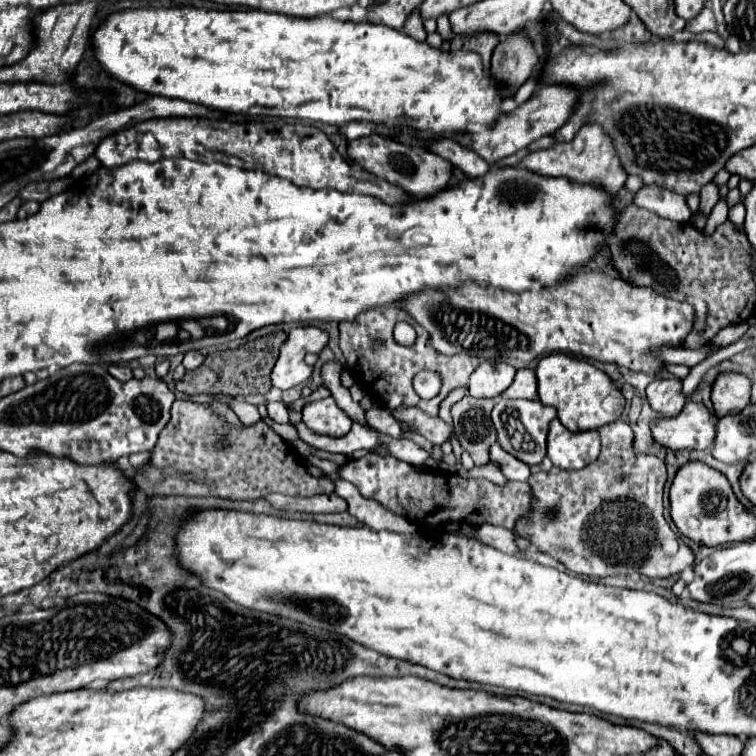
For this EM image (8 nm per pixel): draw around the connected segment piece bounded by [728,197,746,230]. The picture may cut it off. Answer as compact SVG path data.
M743 197L739 203L729 209L728 218L735 225L736 229L740 230L743 228L743 223L745 219L745 207L742 203Z

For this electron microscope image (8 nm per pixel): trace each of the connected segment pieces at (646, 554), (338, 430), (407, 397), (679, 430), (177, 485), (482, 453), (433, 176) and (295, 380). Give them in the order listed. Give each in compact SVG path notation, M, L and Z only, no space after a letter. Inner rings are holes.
M615 420L611 424L605 424L599 428L599 434L601 434L601 454L599 458L595 460L595 464L589 464L587 468L579 470L579 472L567 472L567 470L561 470L561 468L551 468L549 472L537 472L537 474L531 474L529 478L529 486L531 486L531 494L533 494L533 500L531 500L531 510L529 514L519 520L519 524L515 524L515 534L517 536L523 536L525 540L529 540L539 552L543 554L549 554L549 556L563 556L563 564L575 572L575 574L587 574L587 576L599 576L599 578L605 578L605 576L627 576L627 574L633 574L633 572L639 572L641 576L647 576L647 578L667 578L667 576L675 576L675 574L681 574L685 568L689 568L695 560L695 554L691 552L691 548L675 548L675 550L669 550L669 546L665 546L667 540L671 542L677 542L677 536L675 532L669 528L665 516L663 516L663 488L665 488L665 482L667 482L667 468L665 468L665 462L659 460L657 456L653 454L635 454L633 450L633 430L631 426L625 422L625 420ZM545 510L555 510L555 516L545 516Z
M335 398L307 402L303 406L303 422L317 434L345 436L351 430L351 418L337 406Z
M371 308L371 312L359 316L359 320L339 324L341 332L341 350L347 358L347 368L355 376L355 380L381 404L387 406L387 410L395 410L399 406L419 406L423 412L437 416L439 404L447 394L457 388L465 386L471 372L475 370L471 364L471 358L467 354L455 354L455 356L443 356L439 354L429 340L429 334L425 328L421 328L415 320L411 320L409 314L405 314L399 308ZM397 322L409 322L415 332L417 340L413 346L401 346L393 340L393 328ZM381 338L381 340L377 340ZM421 370L435 370L443 378L441 392L431 400L421 400L413 390L413 376Z
M687 400L683 412L677 416L661 416L651 422L655 442L669 450L705 450L713 446L715 426L711 424L711 412L693 400Z
M175 400L171 408L171 420L167 428L159 434L155 448L147 464L137 470L137 490L145 494L159 494L159 496L221 496L229 500L259 500L271 492L287 494L287 496L315 496L315 494L331 494L335 492L335 484L329 478L313 478L297 452L279 436L275 434L265 420L259 420L251 426L233 426L227 422L225 416L213 412L207 404L191 402L191 400Z
M463 396L451 408L453 428L463 450L467 450L475 466L485 466L489 462L489 446L497 440L495 426L491 424L493 400L481 400L473 396Z
M377 134L349 142L349 156L371 174L389 180L395 186L401 186L405 192L409 192L415 198L427 198L433 196L435 192L441 192L451 180L451 170L453 170L451 162L433 154L431 150L397 144L395 140L385 140Z
M297 326L291 328L287 342L281 348L279 360L273 368L271 380L277 388L291 388L309 380L313 366L303 362L307 352L319 354L329 342L329 334L317 326Z

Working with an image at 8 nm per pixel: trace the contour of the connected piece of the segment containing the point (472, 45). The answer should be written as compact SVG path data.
M481 32L481 34L471 36L471 38L465 40L465 48L473 50L473 52L477 52L481 56L485 72L489 68L489 60L491 60L491 54L493 54L497 44L499 44L499 36L497 34L489 34L489 32Z

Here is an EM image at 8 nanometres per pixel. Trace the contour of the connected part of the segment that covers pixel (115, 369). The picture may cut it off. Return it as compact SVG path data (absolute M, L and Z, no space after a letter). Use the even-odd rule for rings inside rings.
M109 364L109 366L107 366L107 372L109 372L113 378L121 380L121 382L133 378L131 368L129 368L129 366L123 366L123 364Z

